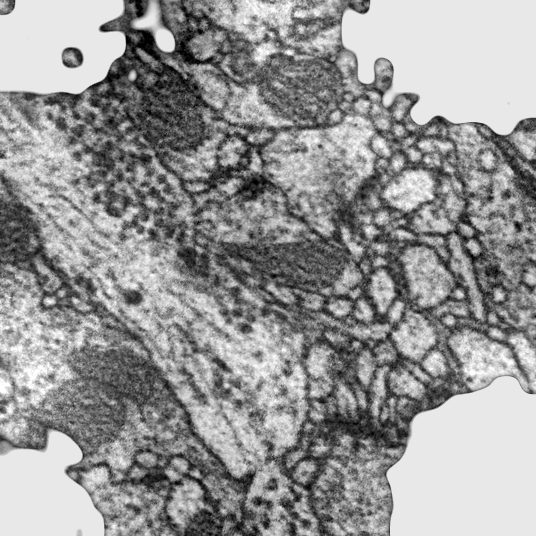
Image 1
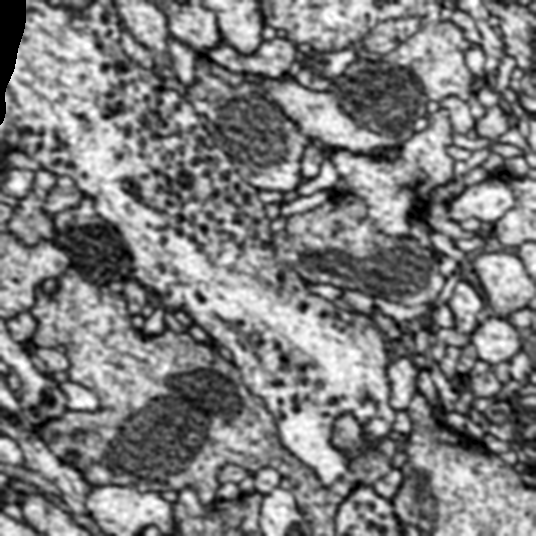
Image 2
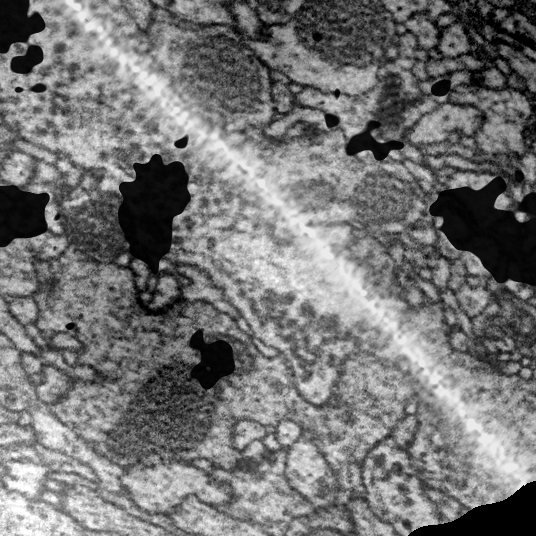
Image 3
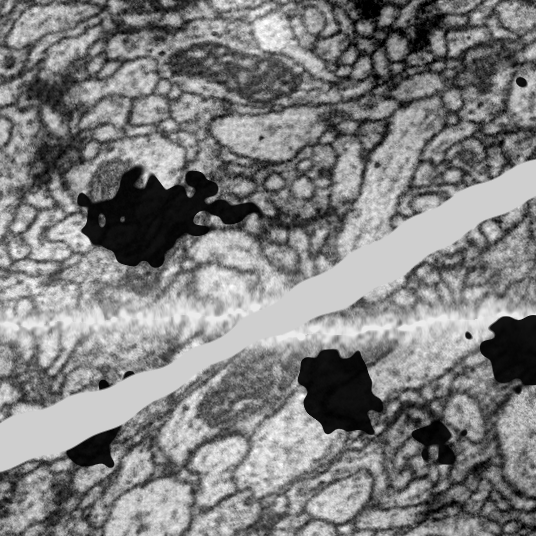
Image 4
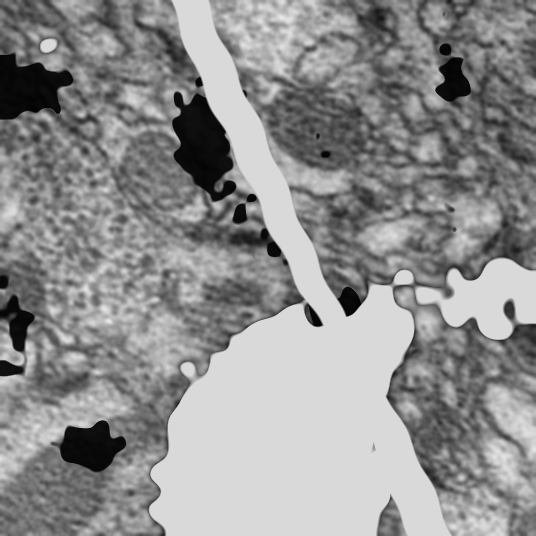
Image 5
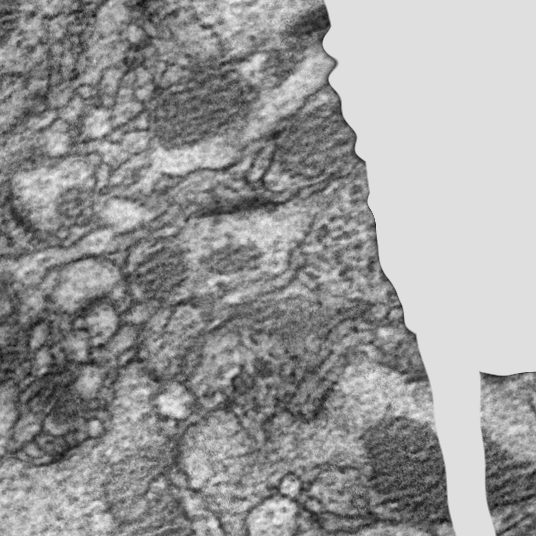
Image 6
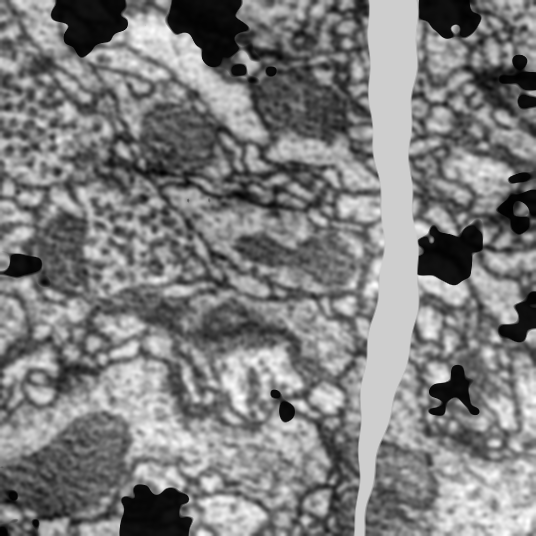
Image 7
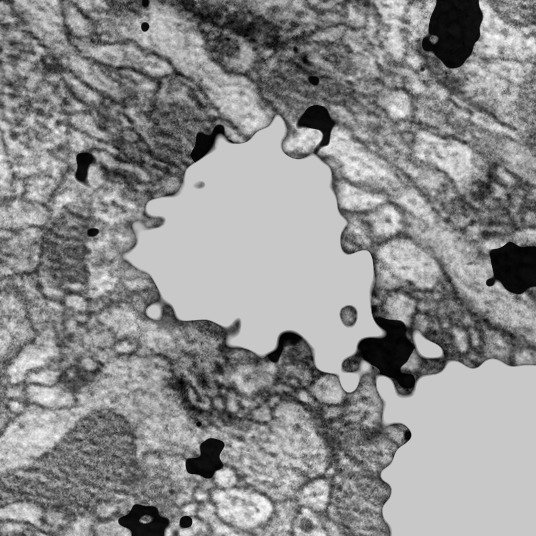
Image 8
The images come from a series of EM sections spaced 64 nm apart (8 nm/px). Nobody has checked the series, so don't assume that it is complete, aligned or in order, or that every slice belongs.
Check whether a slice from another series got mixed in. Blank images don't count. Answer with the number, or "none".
4

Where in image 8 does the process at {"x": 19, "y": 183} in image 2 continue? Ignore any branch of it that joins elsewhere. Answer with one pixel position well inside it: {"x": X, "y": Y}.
{"x": 20, "y": 214}

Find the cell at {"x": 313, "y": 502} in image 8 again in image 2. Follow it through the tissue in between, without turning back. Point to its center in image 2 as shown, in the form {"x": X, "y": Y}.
{"x": 388, "y": 487}

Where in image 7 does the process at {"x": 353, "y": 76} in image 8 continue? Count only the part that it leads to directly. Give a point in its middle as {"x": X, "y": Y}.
{"x": 343, "y": 73}

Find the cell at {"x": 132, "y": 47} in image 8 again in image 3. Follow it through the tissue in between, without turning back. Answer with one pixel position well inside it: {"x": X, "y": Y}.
{"x": 208, "y": 5}

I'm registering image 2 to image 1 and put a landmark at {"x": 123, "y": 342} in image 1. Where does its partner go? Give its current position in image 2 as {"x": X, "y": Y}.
{"x": 210, "y": 359}

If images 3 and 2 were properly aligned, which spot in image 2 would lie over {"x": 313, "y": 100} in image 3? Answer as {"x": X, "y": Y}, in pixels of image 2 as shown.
{"x": 341, "y": 166}

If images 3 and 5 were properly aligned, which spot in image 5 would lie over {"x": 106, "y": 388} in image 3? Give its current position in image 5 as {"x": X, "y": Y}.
{"x": 3, "y": 454}

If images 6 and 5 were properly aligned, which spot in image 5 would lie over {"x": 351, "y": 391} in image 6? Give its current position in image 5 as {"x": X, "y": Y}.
{"x": 116, "y": 415}

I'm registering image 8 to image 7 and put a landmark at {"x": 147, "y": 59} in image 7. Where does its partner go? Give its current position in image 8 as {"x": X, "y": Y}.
{"x": 152, "y": 55}

